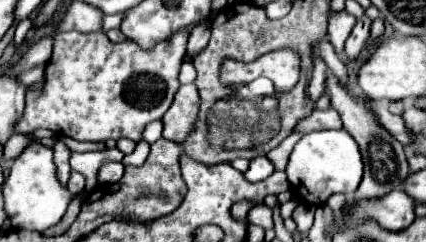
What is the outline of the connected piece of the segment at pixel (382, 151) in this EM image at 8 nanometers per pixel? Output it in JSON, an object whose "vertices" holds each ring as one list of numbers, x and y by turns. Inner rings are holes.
{"vertices":[[333,73,327,75,327,93,331,99,331,107,341,115,343,127,347,129,347,133,357,141,359,151,363,155,363,165,365,165,365,175,363,181,359,185,359,189,355,191,353,199,377,199,385,193,391,191,391,187,395,187,395,181,403,181,409,175,409,167,407,167,407,159,403,153,403,145,377,121,377,115,373,115,369,103,365,99,359,99,355,95,349,95,349,91,335,79]]}

